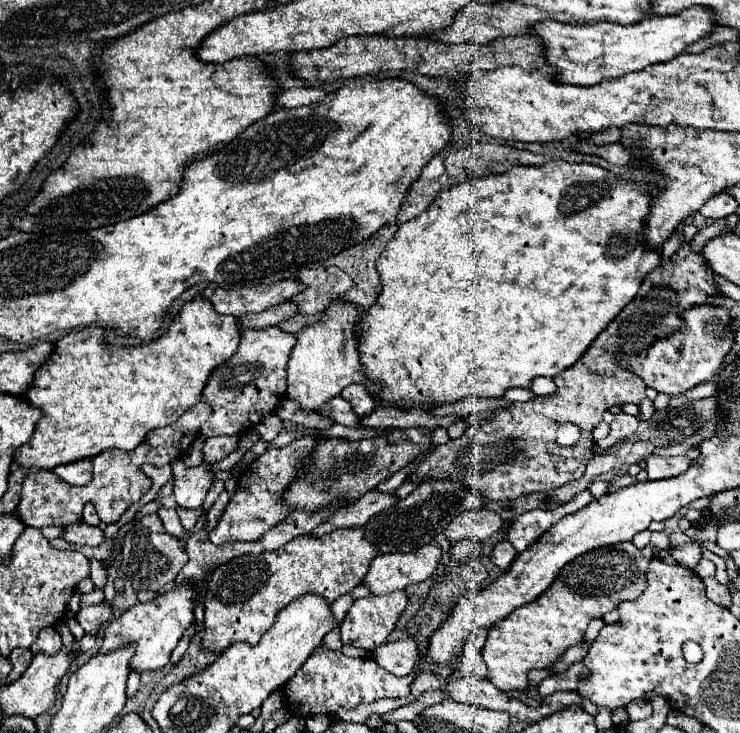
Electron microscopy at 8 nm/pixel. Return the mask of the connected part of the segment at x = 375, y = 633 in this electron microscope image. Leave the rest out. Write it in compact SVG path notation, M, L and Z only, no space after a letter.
M392 592L392 594L384 594L384 596L372 594L368 598L356 600L340 624L342 642L356 646L356 648L364 648L364 650L374 650L374 648L382 646L388 640L388 636L394 632L398 618L406 610L406 604L408 604L406 592Z

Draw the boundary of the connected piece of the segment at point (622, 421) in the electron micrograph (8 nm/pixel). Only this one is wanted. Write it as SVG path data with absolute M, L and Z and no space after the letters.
M620 412L620 414L616 414L614 422L610 424L610 434L608 434L606 438L598 440L596 444L598 444L602 450L606 450L606 448L610 448L614 442L618 442L618 438L628 438L628 436L632 436L632 434L638 430L638 424L640 424L640 420L638 420L636 416L630 416L630 414Z

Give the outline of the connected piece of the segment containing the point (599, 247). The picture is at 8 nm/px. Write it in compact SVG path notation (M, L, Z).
M550 160L542 166L512 166L504 174L442 188L424 214L404 222L398 228L394 238L376 260L376 268L382 278L382 290L378 300L362 316L356 334L366 376L380 384L380 398L386 404L396 404L400 408L414 408L420 404L438 406L444 402L456 402L464 396L500 398L506 388L530 388L530 382L536 376L554 378L562 370L570 368L576 358L580 358L592 344L592 340L608 326L608 322L614 320L620 310L636 296L644 276L662 260L660 250L648 248L644 240L644 222L650 212L654 190L658 190L656 182L620 180L602 166L588 162L576 164L566 160Z

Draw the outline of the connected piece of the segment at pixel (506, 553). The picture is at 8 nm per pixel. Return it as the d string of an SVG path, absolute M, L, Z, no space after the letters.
M506 540L506 542L498 542L492 550L492 562L500 568L500 570L508 570L510 564L514 562L516 558L516 550L514 546Z

